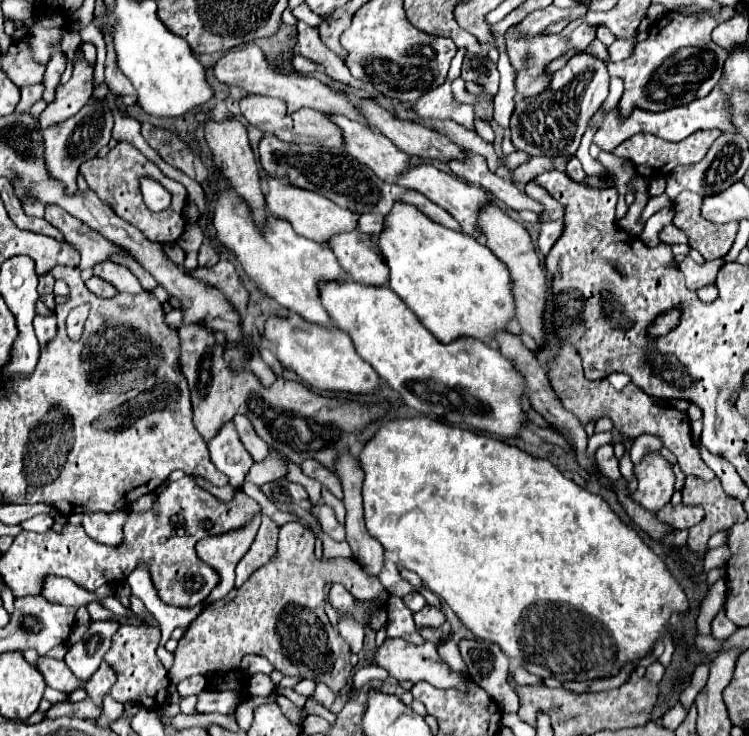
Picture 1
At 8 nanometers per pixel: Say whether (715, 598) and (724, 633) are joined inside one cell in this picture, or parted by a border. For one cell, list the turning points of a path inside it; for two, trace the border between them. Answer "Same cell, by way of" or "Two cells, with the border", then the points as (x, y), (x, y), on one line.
Two cells, with the border (711, 634), (712, 621), (714, 620), (714, 617), (716, 617), (716, 615), (720, 612), (720, 609), (723, 607), (723, 604), (725, 604)

